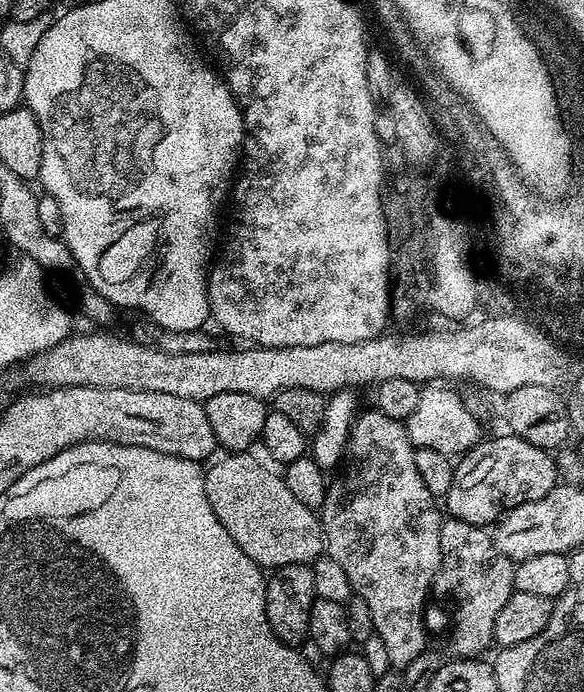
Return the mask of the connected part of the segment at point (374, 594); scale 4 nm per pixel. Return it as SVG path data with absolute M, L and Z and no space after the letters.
M369 410L369 412L361 411L357 415L356 421L352 423L352 429L348 435L346 463L343 465L343 468L345 467L344 476L338 477L336 481L333 479L329 483L328 493L324 499L324 507L322 509L322 527L327 555L332 556L334 562L338 562L338 566L342 566L342 570L346 570L346 578L350 578L350 586L353 593L359 599L364 600L366 606L370 606L370 618L374 618L374 634L378 638L382 638L382 643L386 645L386 654L390 654L392 668L396 670L407 667L408 664L424 654L429 647L428 636L424 633L424 603L428 600L428 592L430 596L430 593L433 591L436 583L436 571L440 569L440 526L442 523L442 512L440 516L439 510L436 509L436 504L438 504L437 497L432 496L430 490L426 490L426 482L422 482L422 474L418 474L418 466L414 466L415 453L416 448L413 447L405 425L401 421L394 418L386 418L386 414L375 410Z

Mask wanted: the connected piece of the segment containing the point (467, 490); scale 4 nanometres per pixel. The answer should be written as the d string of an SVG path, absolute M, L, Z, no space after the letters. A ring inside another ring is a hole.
M511 434L496 436L493 440L481 439L471 449L459 457L454 467L454 482L450 482L450 490L446 497L447 515L453 520L470 522L481 526L492 526L510 508L517 508L526 502L534 502L557 487L556 461L551 451L534 446L522 438Z

